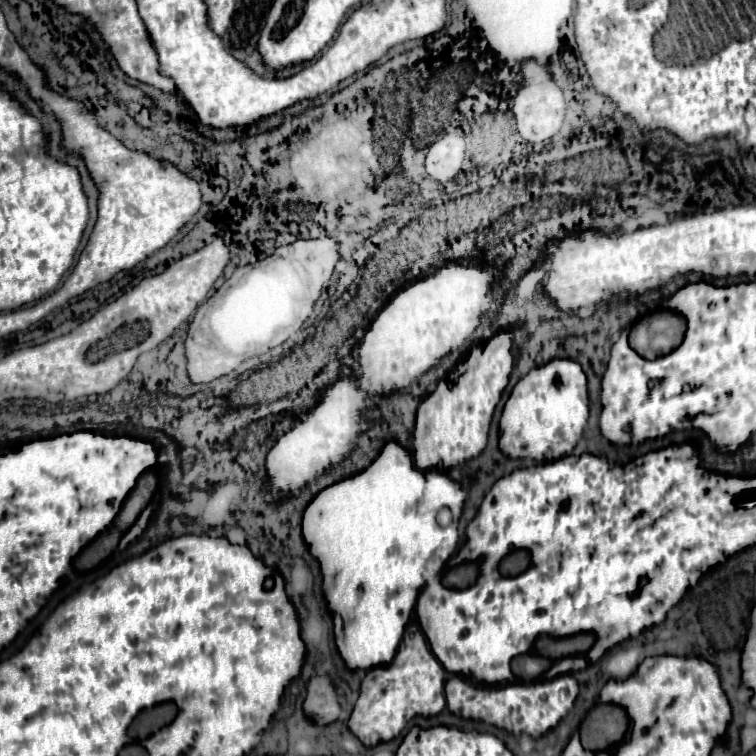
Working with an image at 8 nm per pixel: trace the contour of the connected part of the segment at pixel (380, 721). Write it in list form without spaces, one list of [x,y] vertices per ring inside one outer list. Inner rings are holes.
[[[416,620],[406,626],[406,636],[398,646],[394,660],[388,666],[370,668],[362,680],[362,690],[356,700],[354,712],[348,720],[350,730],[364,742],[364,744],[378,744],[382,740],[396,738],[406,722],[408,716],[436,716],[444,706],[444,680],[446,670],[432,654],[426,636]]]

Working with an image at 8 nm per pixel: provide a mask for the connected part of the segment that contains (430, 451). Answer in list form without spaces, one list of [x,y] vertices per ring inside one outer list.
[[[512,328],[498,330],[488,342],[474,344],[454,370],[436,384],[436,390],[422,400],[414,426],[414,462],[418,468],[450,470],[486,448],[494,408],[514,370],[514,344]]]

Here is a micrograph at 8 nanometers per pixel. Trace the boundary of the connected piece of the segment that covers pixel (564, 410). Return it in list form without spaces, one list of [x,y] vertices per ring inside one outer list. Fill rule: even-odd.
[[[554,358],[530,370],[512,390],[500,418],[500,450],[510,458],[532,458],[538,462],[558,460],[572,454],[588,422],[588,380],[574,360]]]

